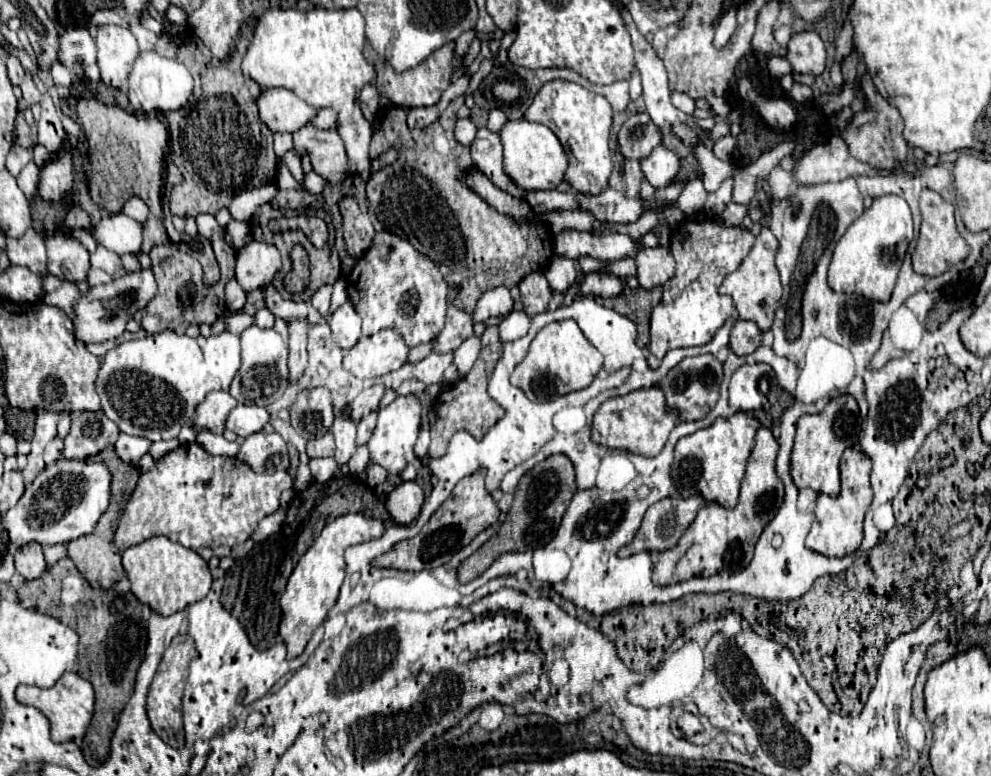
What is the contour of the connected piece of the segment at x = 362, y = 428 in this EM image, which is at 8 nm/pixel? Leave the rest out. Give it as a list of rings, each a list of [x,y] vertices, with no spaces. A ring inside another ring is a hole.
[[[375,411],[369,413],[369,415],[365,415],[365,417],[359,421],[359,425],[357,425],[357,439],[355,439],[357,445],[365,445],[365,443],[369,441],[369,435],[373,433],[375,421],[377,421],[377,413],[375,413]]]

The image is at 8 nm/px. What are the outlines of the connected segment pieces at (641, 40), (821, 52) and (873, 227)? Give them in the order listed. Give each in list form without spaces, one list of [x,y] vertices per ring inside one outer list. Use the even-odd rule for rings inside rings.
[[[625,7],[619,9],[619,11],[621,11],[621,17],[623,17],[623,21],[625,21],[625,25],[627,25],[627,31],[629,31],[629,35],[631,35],[631,41],[633,41],[635,67],[639,69],[641,79],[643,79],[643,97],[645,97],[647,113],[651,115],[653,123],[655,123],[655,125],[659,127],[659,131],[661,131],[661,143],[663,143],[667,149],[675,151],[679,157],[687,157],[687,155],[693,151],[693,147],[691,147],[691,145],[685,145],[679,137],[675,137],[675,135],[671,133],[671,129],[673,129],[675,125],[681,125],[681,123],[685,123],[685,125],[697,129],[695,117],[693,117],[693,115],[687,115],[687,113],[683,113],[681,109],[677,109],[677,107],[671,105],[671,99],[669,99],[669,83],[667,83],[667,71],[665,71],[665,67],[663,67],[663,61],[655,55],[653,47],[651,47],[651,45],[645,41],[645,37],[637,31],[637,27],[635,27],[635,23],[633,23],[633,19],[631,19],[631,15],[629,15],[629,11],[627,11]]]
[[[801,31],[791,35],[787,43],[787,59],[795,73],[821,75],[825,69],[825,45],[817,31]]]
[[[883,195],[881,199],[873,199],[873,205],[849,225],[835,245],[827,273],[829,287],[837,293],[855,293],[883,303],[889,301],[911,237],[913,219],[905,199],[899,195]]]

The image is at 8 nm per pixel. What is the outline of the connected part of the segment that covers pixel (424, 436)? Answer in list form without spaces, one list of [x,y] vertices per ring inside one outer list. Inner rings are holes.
[[[421,429],[417,445],[415,445],[415,455],[417,457],[425,457],[427,449],[429,449],[429,429]]]

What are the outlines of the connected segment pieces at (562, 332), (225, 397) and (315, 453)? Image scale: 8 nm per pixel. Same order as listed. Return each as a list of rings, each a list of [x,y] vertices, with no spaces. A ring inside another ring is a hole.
[[[565,319],[549,323],[537,333],[537,337],[529,347],[527,357],[515,367],[511,383],[523,389],[523,393],[531,401],[543,403],[549,399],[557,399],[565,393],[589,387],[595,375],[601,371],[601,367],[603,367],[603,355],[587,341],[587,337],[573,319]]]
[[[211,391],[203,403],[197,405],[195,423],[207,431],[223,433],[225,419],[229,411],[237,405],[237,399],[231,397],[229,391]]]
[[[327,431],[321,439],[307,443],[307,455],[309,457],[333,457],[333,453],[335,453],[335,441],[333,441],[331,431]]]

